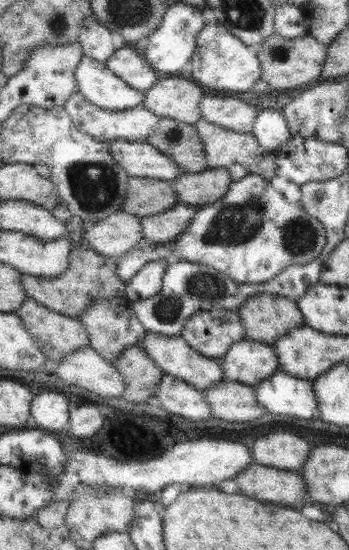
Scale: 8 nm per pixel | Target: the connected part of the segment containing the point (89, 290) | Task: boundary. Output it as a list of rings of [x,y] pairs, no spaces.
[[[83,246],[72,247],[68,267],[56,277],[31,276],[21,273],[21,284],[27,298],[32,298],[55,312],[79,319],[81,313],[97,299],[115,297],[125,300],[125,282],[117,276],[117,260],[103,256]]]

